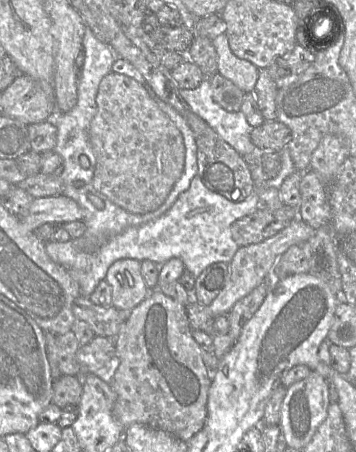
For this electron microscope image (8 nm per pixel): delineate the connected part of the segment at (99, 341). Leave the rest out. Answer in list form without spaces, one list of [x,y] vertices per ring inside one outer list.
[[[96,336],[90,343],[77,351],[80,375],[94,374],[107,384],[113,382],[120,360],[116,353],[114,339]]]

